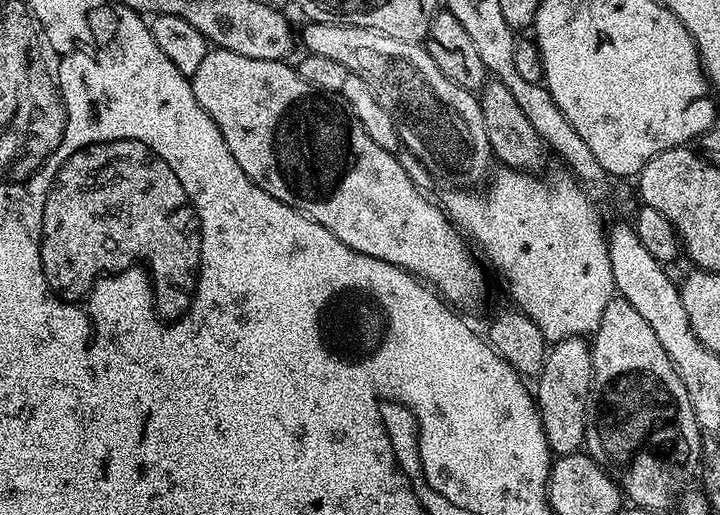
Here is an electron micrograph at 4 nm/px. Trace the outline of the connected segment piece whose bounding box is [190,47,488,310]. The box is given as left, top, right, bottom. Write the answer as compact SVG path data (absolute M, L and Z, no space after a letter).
M217 47L202 58L202 66L198 66L190 79L202 110L210 114L218 130L222 130L222 138L226 146L230 146L234 162L238 162L238 166L242 166L242 170L246 170L248 177L266 190L266 194L326 226L326 230L330 230L338 242L346 242L350 250L358 250L370 258L405 268L431 285L449 305L457 309L465 310L483 302L488 292L485 265L470 247L464 233L453 226L435 199L427 200L420 193L421 189L412 181L410 174L402 170L399 159L393 153L382 150L382 146L378 146L378 142L372 141L370 134L362 130L362 122L358 122L354 110L343 96L319 92L306 82L306 78L296 73L291 63L284 60L246 58Z

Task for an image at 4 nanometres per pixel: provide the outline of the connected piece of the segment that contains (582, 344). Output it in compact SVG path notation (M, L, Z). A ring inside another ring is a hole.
M571 336L551 345L536 382L534 399L542 418L542 430L546 434L549 450L556 456L581 451L584 448L584 431L588 425L588 409L592 399L592 350L589 341Z

